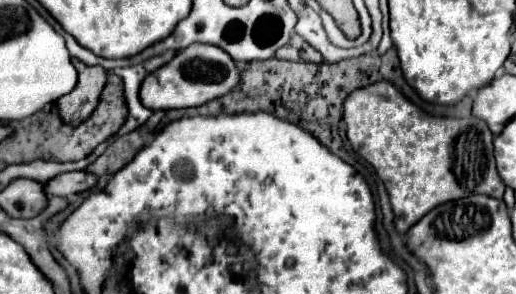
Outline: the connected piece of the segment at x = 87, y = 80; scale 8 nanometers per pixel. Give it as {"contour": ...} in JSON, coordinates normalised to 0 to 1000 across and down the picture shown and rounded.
{"contour":[[[141,204],[141,224],[153,252],[149,293],[110,340],[110,367],[126,422],[153,429],[172,408],[172,395],[188,367],[192,327],[207,279],[207,245],[196,224],[165,224],[153,204]]]}

